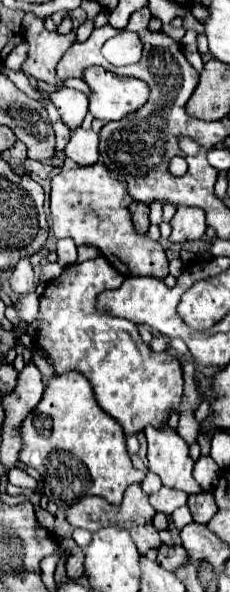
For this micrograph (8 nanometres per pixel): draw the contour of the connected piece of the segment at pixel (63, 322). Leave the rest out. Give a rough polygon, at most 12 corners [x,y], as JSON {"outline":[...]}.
{"outline":[[103,257],[49,279],[39,351],[79,371],[135,435],[181,413],[185,381],[135,323],[97,311]]}

